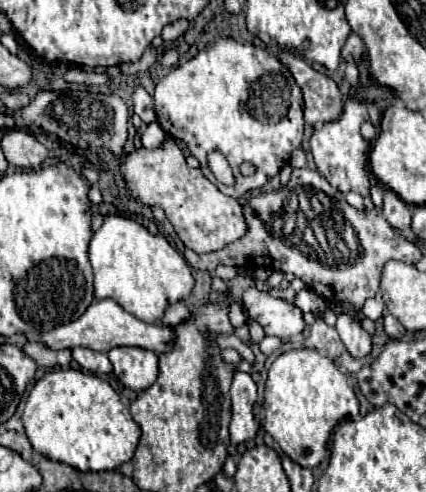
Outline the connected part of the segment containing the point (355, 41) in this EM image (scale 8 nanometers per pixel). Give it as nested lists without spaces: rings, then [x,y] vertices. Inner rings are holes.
[[[350,34],[344,48],[342,48],[342,58],[346,62],[360,62],[362,58],[362,52],[364,52],[364,40],[358,36],[358,34]]]

